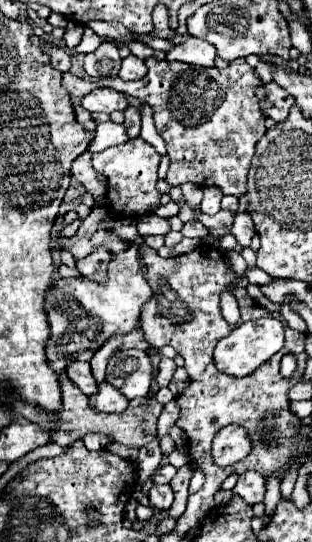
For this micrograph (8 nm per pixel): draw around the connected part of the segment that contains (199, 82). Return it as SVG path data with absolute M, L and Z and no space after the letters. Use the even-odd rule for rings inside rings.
M153 56L144 62L148 72L130 90L152 108L156 130L166 142L170 156L166 182L218 186L224 194L240 198L246 192L246 172L254 146L266 132L266 116L256 98L262 80L254 74L254 68L244 58L230 62L224 72L216 68L198 72L190 64L158 62Z

